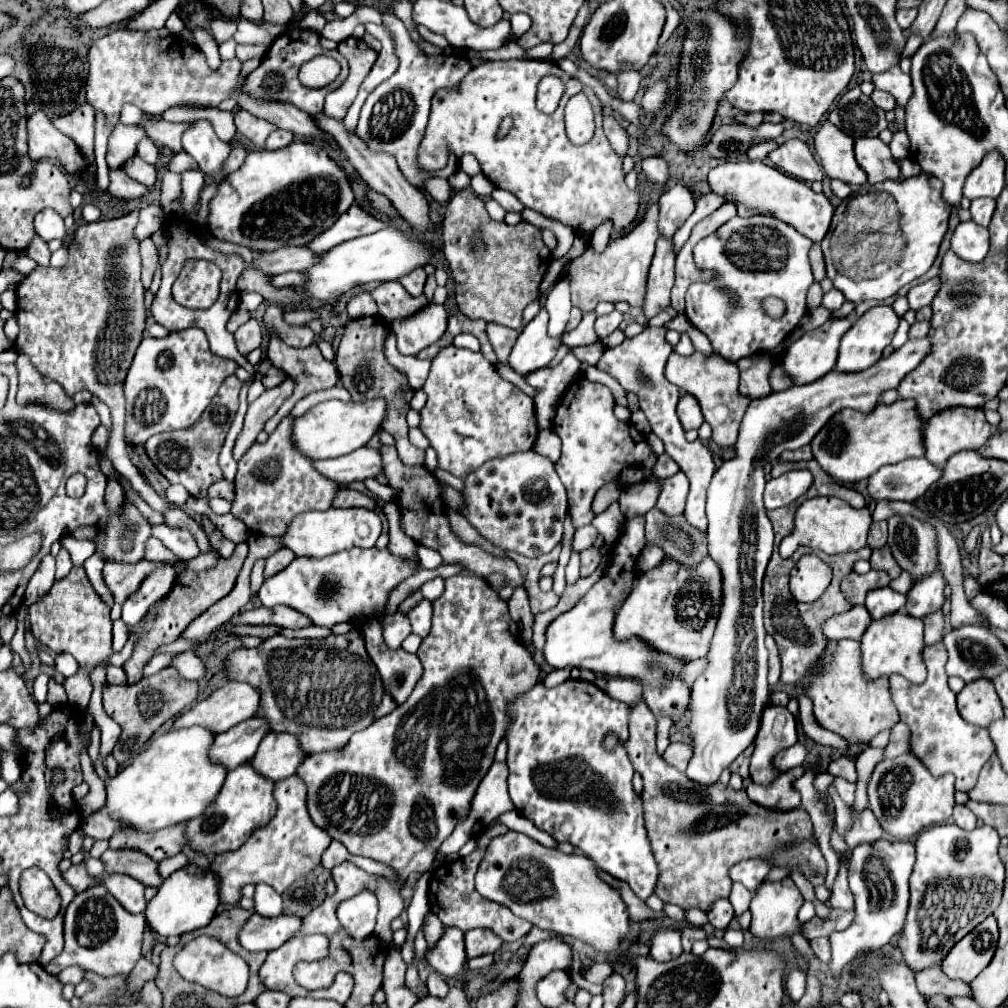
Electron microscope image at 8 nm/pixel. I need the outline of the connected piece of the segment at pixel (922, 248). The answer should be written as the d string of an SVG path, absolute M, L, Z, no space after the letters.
M919 173L915 177L907 177L907 179L887 179L883 183L877 185L883 191L889 191L901 211L901 229L905 233L907 239L907 247L903 253L903 259L897 263L897 267L887 269L883 275L875 277L875 279L863 279L863 281L853 281L847 279L845 275L839 275L835 271L835 265L831 263L831 259L825 259L827 263L827 277L833 281L833 287L839 289L847 301L853 303L861 303L861 301L869 301L869 299L877 299L883 301L891 295L895 295L903 285L913 283L915 279L923 277L929 267L933 265L939 245L943 241L943 237L947 235L949 229L949 215L951 215L951 205L943 203L943 183L939 183L939 179L935 179L935 175L927 175L927 173Z

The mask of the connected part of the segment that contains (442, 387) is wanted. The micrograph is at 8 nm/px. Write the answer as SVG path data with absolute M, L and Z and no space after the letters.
M453 343L439 349L423 391L427 393L427 403L421 409L419 429L437 451L439 469L455 477L465 479L471 469L481 467L489 459L529 451L537 441L539 425L533 399L517 385L505 381L481 353L455 347Z

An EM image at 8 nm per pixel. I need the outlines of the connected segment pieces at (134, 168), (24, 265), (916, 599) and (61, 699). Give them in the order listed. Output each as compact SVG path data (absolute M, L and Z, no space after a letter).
M133 157L131 161L127 161L127 163L123 165L123 169L125 169L125 173L127 173L131 179L135 179L135 181L147 185L147 187L153 187L155 181L157 181L157 169L155 169L153 165L149 165L149 163L145 163L145 161L139 159L139 157Z
M24 255L18 256L12 262L12 269L22 274L27 274L31 272L35 267L37 267L37 263L35 263L35 261L29 259L29 257Z
M939 567L931 571L931 575L923 575L923 579L919 579L919 583L913 583L913 587L907 593L907 605L905 605L907 613L921 619L931 611L941 609L945 601L943 587L945 579Z
M53 679L49 681L49 693L47 693L47 703L57 707L57 705L65 705L67 703L67 695L63 685L57 685Z

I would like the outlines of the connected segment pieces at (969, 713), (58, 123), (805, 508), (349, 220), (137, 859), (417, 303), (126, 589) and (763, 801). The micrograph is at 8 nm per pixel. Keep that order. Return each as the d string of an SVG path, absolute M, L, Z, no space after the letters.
M987 679L971 681L957 695L957 707L961 717L977 727L989 727L995 719L1003 717L1001 701Z
M89 103L79 105L75 111L71 111L71 115L61 115L53 119L53 125L63 131L65 135L69 135L81 149L81 153L85 157L89 157L89 169L95 169L93 163L93 125L95 125L95 109Z
M815 497L797 509L795 529L789 537L785 537L781 541L779 553L783 557L791 557L799 545L807 545L811 549L821 549L823 553L829 553L829 555L859 551L865 547L871 521L873 521L871 511L867 507L855 509L837 497Z
M351 205L351 209L339 217L339 221L327 229L325 233L321 233L317 239L313 239L307 247L311 251L317 251L317 253L325 253L329 251L331 247L339 245L339 243L345 243L349 239L355 239L355 237L361 237L361 235L369 235L369 233L375 233L379 229L387 227L385 221L381 219L375 219L371 213L367 213L361 205Z
M107 849L101 855L101 861L105 863L107 873L125 873L147 887L159 887L163 883L163 877L157 869L159 863L153 861L149 855L143 855L143 851Z
M399 281L379 283L375 289L371 289L371 297L375 299L375 303L379 307L379 315L385 321L407 317L407 315L419 311L427 303L425 295L411 297Z
M113 559L105 561L103 577L107 587L113 591L113 597L117 603L125 603L127 597L143 583L143 579L157 567L171 565L169 561L147 561L141 559L139 563L119 563Z
M793 767L785 773L781 773L781 777L777 777L773 781L773 785L769 787L761 787L757 783L749 783L747 785L747 795L753 803L759 803L761 807L771 807L777 811L791 811L795 807L799 807L799 791L795 791L793 783L795 779L801 777L801 771L805 771L803 767Z

